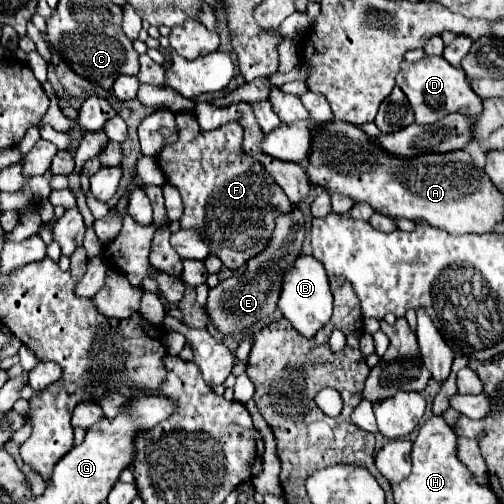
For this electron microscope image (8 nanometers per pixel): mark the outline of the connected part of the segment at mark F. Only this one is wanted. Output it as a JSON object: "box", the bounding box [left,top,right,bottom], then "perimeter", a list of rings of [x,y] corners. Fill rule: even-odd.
{"box":[157,113,291,269],"perimeter":[[[177,113],[177,141],[171,145],[165,145],[157,155],[157,165],[161,167],[165,181],[173,185],[183,199],[183,215],[181,215],[181,227],[197,229],[203,243],[209,247],[213,255],[221,259],[221,263],[227,269],[239,269],[247,263],[249,257],[257,255],[261,247],[265,247],[265,239],[269,239],[275,223],[275,215],[281,215],[281,211],[289,211],[291,203],[287,195],[281,191],[269,175],[265,175],[263,167],[249,159],[241,151],[241,139],[243,139],[243,127],[239,123],[227,123],[213,131],[201,131],[197,127],[197,119],[193,113]]]}

